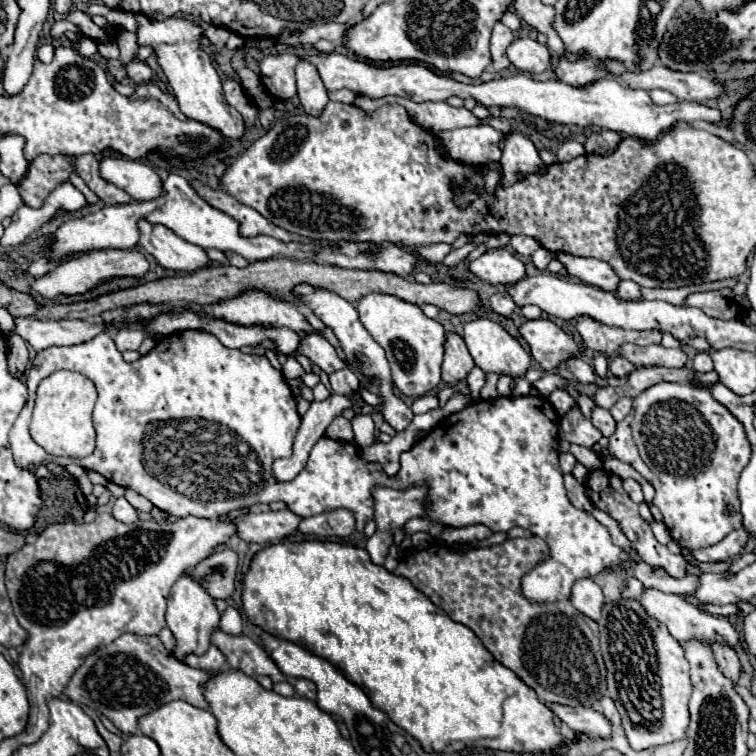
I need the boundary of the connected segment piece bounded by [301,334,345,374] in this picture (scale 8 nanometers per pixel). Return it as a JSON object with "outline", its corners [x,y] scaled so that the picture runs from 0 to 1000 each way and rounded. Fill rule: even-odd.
{"outline":[[[409,442],[409,444],[398,452],[398,466],[401,466],[414,481],[419,481],[427,492],[433,492],[433,495],[456,487],[456,479],[446,471],[443,460],[440,460],[427,444]]]}

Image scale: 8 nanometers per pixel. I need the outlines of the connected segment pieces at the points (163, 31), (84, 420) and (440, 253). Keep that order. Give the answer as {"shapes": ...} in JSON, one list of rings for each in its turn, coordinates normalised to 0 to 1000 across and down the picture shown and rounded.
{"shapes":[[[[179,19],[179,21],[184,29],[181,53],[184,53],[184,58],[197,58],[205,63],[208,82],[229,116],[229,124],[237,135],[239,148],[253,159],[263,159],[269,164],[290,169],[295,175],[295,180],[300,180],[300,183],[319,183],[324,175],[321,156],[308,140],[300,138],[284,85],[269,66],[263,66],[261,50],[269,45],[266,34],[261,34],[245,24],[224,24],[224,26],[210,29],[194,19]]],[[[78,489],[67,495],[49,513],[49,529],[41,556],[41,579],[70,603],[118,603],[126,593],[126,566],[120,561],[126,529],[128,516],[118,500],[91,489]]],[[[570,323],[570,325],[557,325],[557,328],[536,328],[538,333],[544,336],[554,336],[570,347],[583,347],[597,331],[599,325],[597,323]]]]}

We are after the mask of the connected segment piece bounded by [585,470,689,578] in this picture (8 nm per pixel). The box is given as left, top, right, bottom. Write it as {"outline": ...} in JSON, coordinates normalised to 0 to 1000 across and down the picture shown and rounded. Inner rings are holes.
{"outline":[[[784,622],[784,624],[779,627],[776,638],[774,638],[774,646],[776,646],[776,656],[782,659],[782,664],[784,664],[790,672],[795,672],[798,677],[803,677],[811,688],[819,690],[821,704],[832,712],[837,728],[848,735],[848,741],[853,741],[856,746],[880,751],[880,754],[882,754],[888,762],[893,762],[893,765],[903,765],[903,762],[909,762],[911,743],[909,743],[901,733],[888,733],[888,730],[882,728],[882,722],[877,722],[877,720],[872,720],[872,717],[866,714],[866,709],[864,709],[858,693],[851,690],[851,688],[845,685],[843,667],[835,664],[835,659],[824,651],[821,632],[819,632],[819,630],[813,630],[813,627],[803,627],[803,624],[798,624],[798,622]]]}

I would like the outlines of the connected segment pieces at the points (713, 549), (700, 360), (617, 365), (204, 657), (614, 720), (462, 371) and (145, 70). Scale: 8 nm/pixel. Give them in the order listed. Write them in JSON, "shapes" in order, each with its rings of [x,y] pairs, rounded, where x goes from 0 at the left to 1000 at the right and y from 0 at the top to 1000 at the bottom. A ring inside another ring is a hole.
{"shapes":[[[[970,701],[967,706],[962,706],[954,717],[943,722],[925,725],[925,728],[901,728],[901,733],[922,743],[962,743],[962,741],[970,741],[985,725],[988,717],[991,712],[983,701]]],[[[925,466],[919,474],[917,474],[917,487],[922,492],[940,492],[943,489],[943,476],[935,466]]],[[[816,471],[816,474],[811,474],[811,476],[806,479],[806,492],[808,492],[811,497],[816,497],[816,500],[827,500],[827,497],[832,497],[837,489],[840,489],[840,484],[837,484],[832,476],[821,474],[821,471]]],[[[276,854],[276,860],[271,865],[266,865],[266,868],[255,868],[255,865],[247,868],[245,876],[250,881],[255,881],[255,884],[279,886],[279,889],[287,889],[287,886],[292,886],[298,881],[298,870],[295,870],[295,865],[284,854]]],[[[798,921],[795,926],[795,934],[798,934],[798,947],[808,955],[808,958],[819,958],[819,942],[816,942],[816,937],[813,937],[813,931],[811,931],[811,926],[808,923],[803,923],[803,921]]],[[[594,439],[589,452],[589,476],[586,476],[586,503],[589,505],[610,505],[618,500],[623,487],[628,484],[615,452],[610,444]]],[[[173,82],[168,87],[168,102],[172,103],[175,110],[184,112],[184,108],[202,106],[205,98],[202,98],[202,93],[192,82]]]]}

